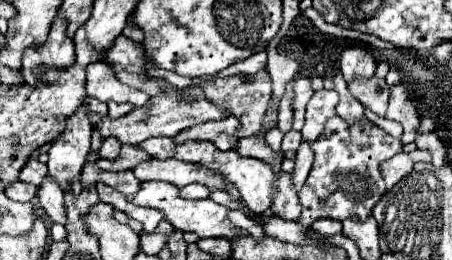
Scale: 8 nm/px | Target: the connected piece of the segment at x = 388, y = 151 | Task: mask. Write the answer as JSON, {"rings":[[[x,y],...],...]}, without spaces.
{"rings":[[[331,118],[325,126],[325,134],[311,144],[313,152],[315,152],[315,160],[309,172],[309,178],[305,182],[305,186],[299,192],[299,202],[301,202],[301,216],[297,222],[301,222],[303,226],[311,226],[315,220],[321,218],[333,218],[333,220],[345,220],[345,218],[367,218],[369,212],[373,210],[373,206],[381,200],[381,196],[385,194],[385,182],[383,176],[379,172],[379,164],[387,158],[393,158],[395,154],[401,152],[403,144],[401,140],[391,138],[385,130],[381,130],[379,126],[373,126],[369,122],[357,122],[353,126],[349,126],[345,120],[341,118]]]}

